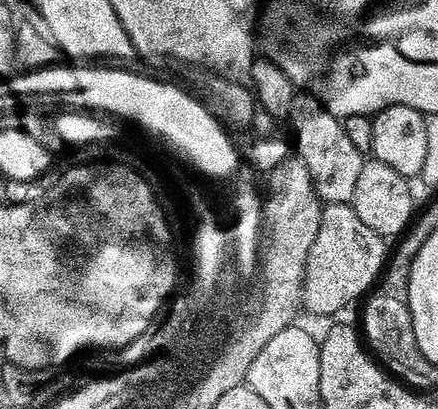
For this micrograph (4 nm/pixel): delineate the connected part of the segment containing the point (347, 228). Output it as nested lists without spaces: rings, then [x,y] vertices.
[[[324,204],[321,227],[317,239],[309,251],[305,283],[303,284],[303,303],[306,312],[327,317],[346,305],[358,302],[379,280],[389,257],[389,245],[385,238],[373,227],[361,223],[354,204]]]

